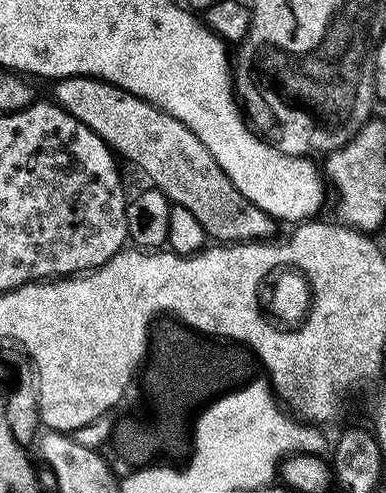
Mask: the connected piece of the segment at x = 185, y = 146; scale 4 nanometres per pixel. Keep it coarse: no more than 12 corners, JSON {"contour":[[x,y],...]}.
{"contour":[[58,80],[52,100],[226,244],[268,240],[181,121],[114,82]]}

